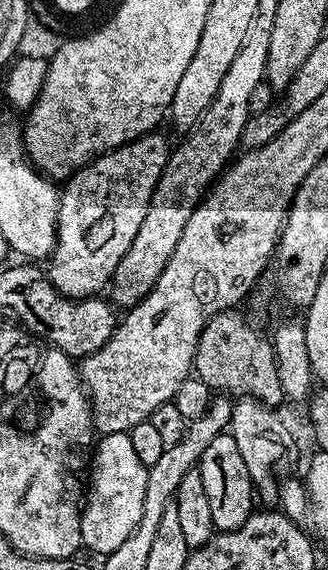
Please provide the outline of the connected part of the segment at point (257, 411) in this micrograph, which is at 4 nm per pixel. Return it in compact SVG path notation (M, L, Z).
M238 398L233 403L231 424L229 431L238 444L238 450L242 454L243 463L246 464L247 473L250 475L254 487L256 498L267 504L264 506L274 506L280 500L279 477L275 475L275 467L279 466L285 459L293 459L297 455L297 445L288 425L276 414L274 408L266 405L262 401L253 398Z

